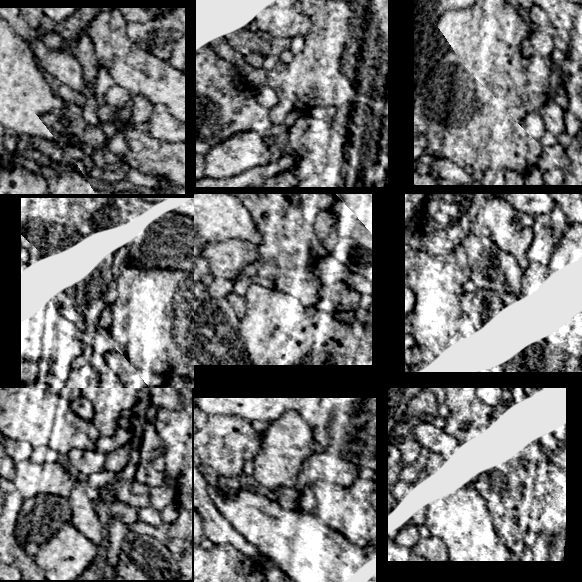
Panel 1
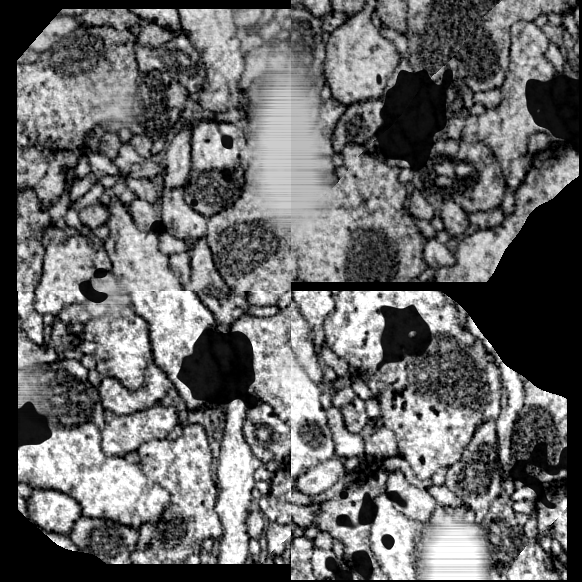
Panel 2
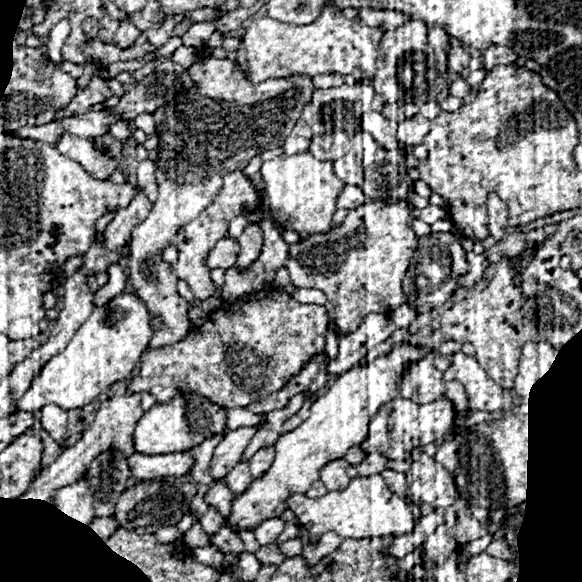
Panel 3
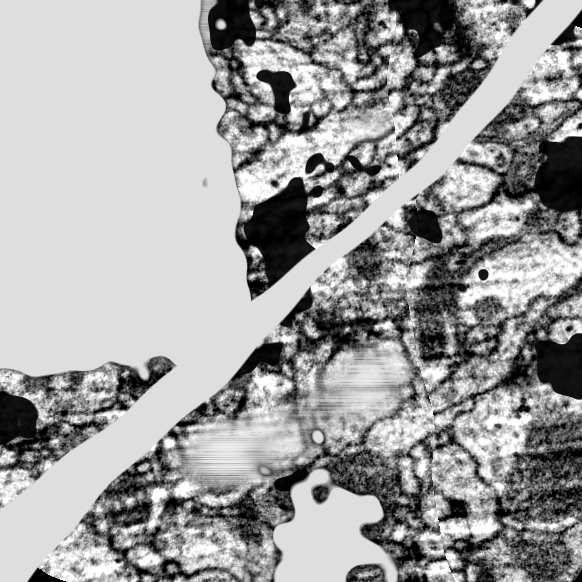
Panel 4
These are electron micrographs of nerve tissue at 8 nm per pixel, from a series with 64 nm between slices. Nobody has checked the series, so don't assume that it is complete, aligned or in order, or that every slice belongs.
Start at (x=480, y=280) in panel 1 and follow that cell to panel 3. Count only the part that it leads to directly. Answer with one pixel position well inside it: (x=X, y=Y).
(x=338, y=109)

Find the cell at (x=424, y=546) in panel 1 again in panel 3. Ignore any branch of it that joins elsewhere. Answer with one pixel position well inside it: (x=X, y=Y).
(x=333, y=476)

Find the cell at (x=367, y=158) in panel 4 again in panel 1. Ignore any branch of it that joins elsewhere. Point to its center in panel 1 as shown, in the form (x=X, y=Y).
(x=86, y=462)

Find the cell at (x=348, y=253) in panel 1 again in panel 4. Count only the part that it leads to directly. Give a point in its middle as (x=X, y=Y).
(x=506, y=283)

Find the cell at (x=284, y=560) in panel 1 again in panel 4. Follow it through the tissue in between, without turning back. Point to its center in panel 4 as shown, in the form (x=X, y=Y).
(x=280, y=168)

